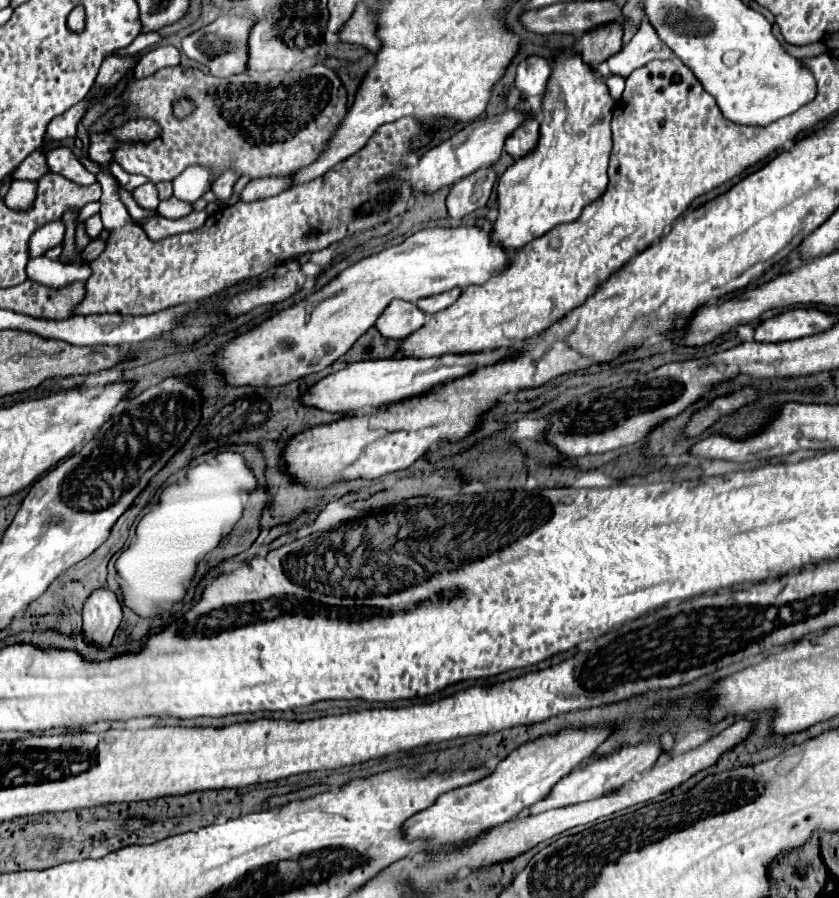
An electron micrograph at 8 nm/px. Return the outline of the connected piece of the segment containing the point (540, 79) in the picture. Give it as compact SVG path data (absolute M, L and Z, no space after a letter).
M528 56L516 68L516 86L526 98L542 96L546 90L548 76L550 64L540 56Z

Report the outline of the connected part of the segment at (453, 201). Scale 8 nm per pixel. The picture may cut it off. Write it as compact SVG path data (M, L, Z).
M480 168L478 172L454 184L446 198L450 218L460 220L474 210L484 208L490 198L494 182L496 182L496 172L492 168Z

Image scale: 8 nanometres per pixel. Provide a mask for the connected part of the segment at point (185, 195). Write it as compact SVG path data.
M188 166L180 176L172 180L173 196L184 202L196 202L206 190L210 190L210 170L202 166Z

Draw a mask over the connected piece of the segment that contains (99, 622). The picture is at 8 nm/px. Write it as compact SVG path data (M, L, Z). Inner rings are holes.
M98 588L84 602L82 618L86 640L96 644L110 644L122 620L122 604L112 590Z

